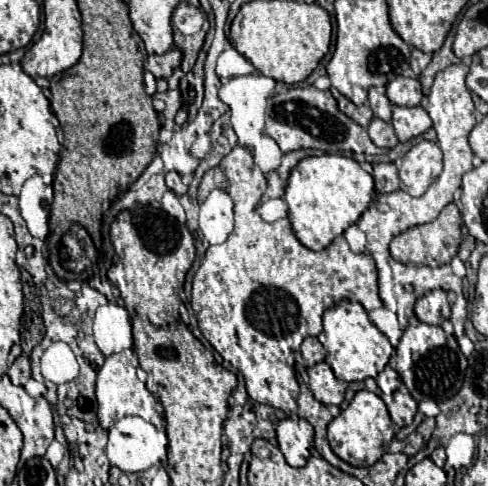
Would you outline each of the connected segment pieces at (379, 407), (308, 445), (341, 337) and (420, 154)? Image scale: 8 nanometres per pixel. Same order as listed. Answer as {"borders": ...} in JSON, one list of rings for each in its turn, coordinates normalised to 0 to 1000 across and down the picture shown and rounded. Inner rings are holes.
{"borders":[[[[752,800],[732,805],[723,825],[670,874],[670,907],[682,932],[723,961],[768,957],[793,928],[805,899],[809,899],[809,887],[801,879],[801,858],[785,821]]],[[[584,858],[564,887],[588,953],[596,961],[621,961],[641,932],[641,879],[617,858]]],[[[695,619],[686,632],[662,644],[662,685],[666,685],[666,743],[682,759],[695,784],[744,784],[752,776],[773,776],[781,759],[797,747],[801,706],[797,698],[760,665],[752,640],[732,619]]],[[[863,286],[830,315],[826,340],[818,348],[818,364],[830,389],[838,389],[842,401],[859,405],[900,364],[904,348],[908,348],[908,323],[900,298]]]]}

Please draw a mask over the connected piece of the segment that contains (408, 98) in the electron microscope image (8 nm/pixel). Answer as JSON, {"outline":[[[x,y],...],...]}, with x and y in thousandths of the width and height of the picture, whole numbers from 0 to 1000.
{"outline":[[[818,154],[793,175],[793,200],[805,216],[850,220],[863,212],[863,200],[867,200],[863,171],[859,171],[859,163]]]}

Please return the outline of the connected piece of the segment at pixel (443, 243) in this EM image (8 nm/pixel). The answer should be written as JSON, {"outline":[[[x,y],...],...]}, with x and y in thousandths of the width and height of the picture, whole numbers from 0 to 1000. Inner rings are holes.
{"outline":[[[920,418],[916,426],[908,426],[908,434],[900,438],[895,451],[887,451],[871,463],[838,467],[834,475],[805,488],[805,496],[797,504],[797,516],[801,516],[801,529],[818,541],[900,549],[900,545],[920,541],[936,525],[941,500],[945,500],[945,438],[941,438],[932,418]]]}

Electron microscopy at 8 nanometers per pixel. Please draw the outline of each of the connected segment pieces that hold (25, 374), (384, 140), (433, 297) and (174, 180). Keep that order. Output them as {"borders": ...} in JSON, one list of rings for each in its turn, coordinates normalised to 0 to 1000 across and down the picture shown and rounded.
{"borders":[[[[35,735],[18,755],[18,780],[27,792],[51,792],[64,780],[64,743],[55,735]]],[[[764,245],[752,261],[756,270],[756,282],[760,290],[773,298],[773,302],[789,302],[789,307],[801,307],[809,302],[818,290],[809,282],[809,270],[805,270],[805,257],[793,253],[793,249],[781,249],[781,245]]],[[[891,595],[891,599],[871,603],[850,623],[850,648],[859,652],[859,660],[867,660],[875,669],[904,669],[924,648],[916,603],[908,595]]],[[[346,352],[346,356],[342,356],[342,385],[346,385],[355,397],[363,397],[363,401],[379,401],[379,397],[383,397],[383,381],[375,381],[371,360],[359,356],[359,352]]]]}

